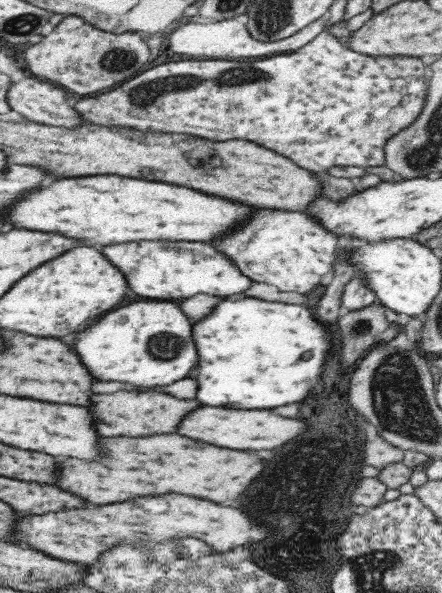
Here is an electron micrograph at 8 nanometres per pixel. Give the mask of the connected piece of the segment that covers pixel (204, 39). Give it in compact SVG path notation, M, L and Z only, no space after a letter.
M324 18L312 20L312 23L301 27L295 34L289 35L284 39L269 42L252 39L252 36L247 32L246 26L234 19L225 19L213 23L193 23L189 21L187 24L176 28L174 33L170 33L168 47L174 53L182 53L182 55L190 55L190 57L262 59L268 56L296 51L299 47L314 39L314 36L323 30L324 20Z

